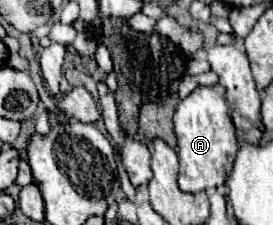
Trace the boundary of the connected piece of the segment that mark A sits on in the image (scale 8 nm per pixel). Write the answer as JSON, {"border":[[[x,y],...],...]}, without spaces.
{"border":[[[219,84],[201,86],[181,100],[175,110],[175,134],[179,144],[179,188],[183,192],[197,194],[201,190],[221,186],[233,168],[233,160],[241,144],[239,130],[225,102],[225,88]]]}

